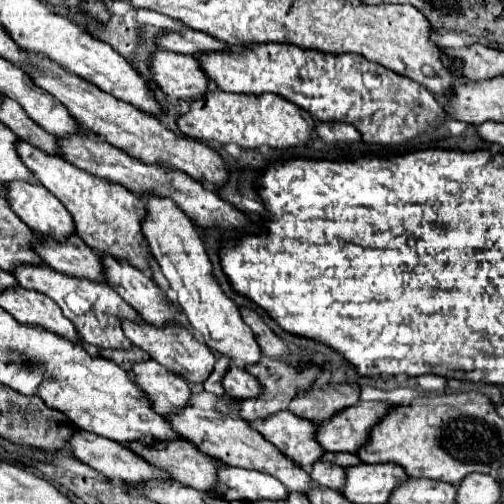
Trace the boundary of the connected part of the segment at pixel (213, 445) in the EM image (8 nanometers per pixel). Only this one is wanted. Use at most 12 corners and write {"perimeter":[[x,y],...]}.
{"perimeter":[[188,405],[172,431],[226,465],[270,473],[290,491],[312,479],[240,417]]}

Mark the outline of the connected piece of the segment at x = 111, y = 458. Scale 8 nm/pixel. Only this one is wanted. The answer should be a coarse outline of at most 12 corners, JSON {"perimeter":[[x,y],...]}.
{"perimeter":[[84,431],[68,439],[78,461],[108,479],[168,479],[120,443]]}

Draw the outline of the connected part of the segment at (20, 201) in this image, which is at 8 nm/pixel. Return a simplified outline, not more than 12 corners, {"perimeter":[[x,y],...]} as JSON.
{"perimeter":[[10,181],[12,211],[34,233],[64,241],[70,213],[44,185]]}

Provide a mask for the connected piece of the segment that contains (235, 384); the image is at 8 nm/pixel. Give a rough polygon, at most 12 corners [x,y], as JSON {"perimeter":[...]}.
{"perimeter":[[234,363],[222,377],[226,395],[248,399],[260,395],[260,385]]}

